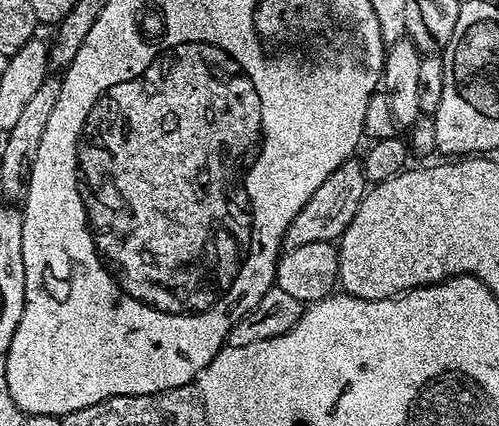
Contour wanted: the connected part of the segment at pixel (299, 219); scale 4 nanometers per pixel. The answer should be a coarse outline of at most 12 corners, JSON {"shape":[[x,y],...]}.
{"shape":[[360,162],[339,165],[293,218],[290,251],[333,243],[365,199]]}

